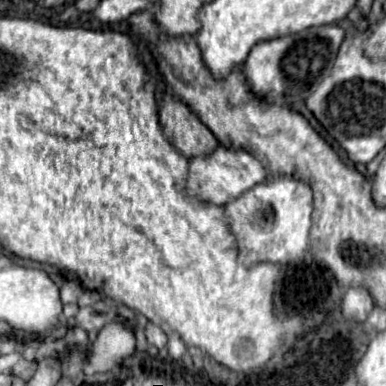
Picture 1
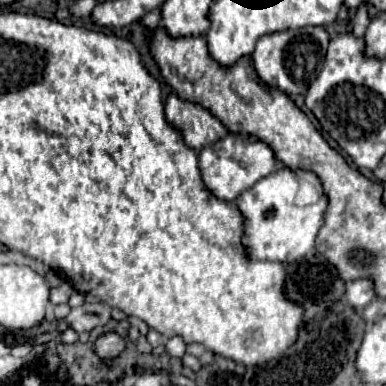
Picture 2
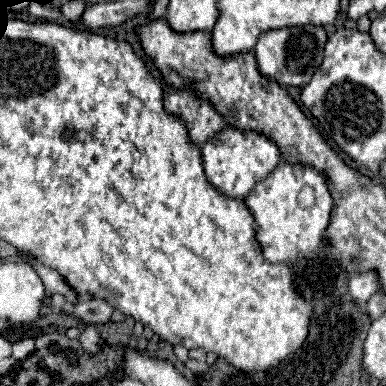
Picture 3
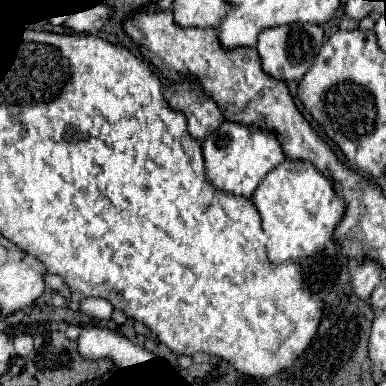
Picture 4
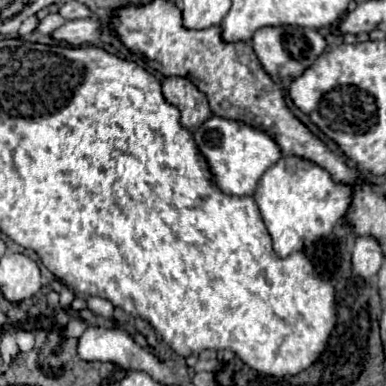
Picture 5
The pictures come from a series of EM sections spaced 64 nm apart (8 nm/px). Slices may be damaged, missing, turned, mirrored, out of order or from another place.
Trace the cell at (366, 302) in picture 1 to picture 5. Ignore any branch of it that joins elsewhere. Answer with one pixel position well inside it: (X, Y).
(367, 257)

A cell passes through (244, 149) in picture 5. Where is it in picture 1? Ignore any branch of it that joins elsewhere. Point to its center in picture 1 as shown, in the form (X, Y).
(217, 178)

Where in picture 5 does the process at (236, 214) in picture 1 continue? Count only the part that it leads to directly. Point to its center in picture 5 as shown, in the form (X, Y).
(300, 206)

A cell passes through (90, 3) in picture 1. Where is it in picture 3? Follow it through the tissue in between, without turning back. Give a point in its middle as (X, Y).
(74, 8)

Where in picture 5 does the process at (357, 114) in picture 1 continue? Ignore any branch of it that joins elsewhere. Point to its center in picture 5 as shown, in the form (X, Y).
(360, 93)

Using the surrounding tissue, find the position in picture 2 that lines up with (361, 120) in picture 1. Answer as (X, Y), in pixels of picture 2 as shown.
(358, 126)

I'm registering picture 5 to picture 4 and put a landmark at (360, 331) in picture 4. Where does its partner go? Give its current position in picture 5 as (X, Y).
(367, 332)

